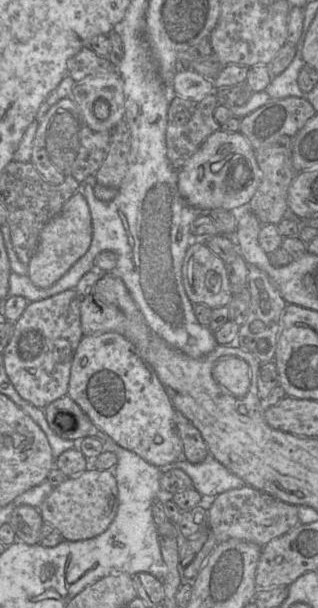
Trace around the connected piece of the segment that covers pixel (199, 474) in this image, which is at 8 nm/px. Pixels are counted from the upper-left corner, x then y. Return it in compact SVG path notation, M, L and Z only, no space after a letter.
M210 453L199 464L192 464L185 459L180 459L172 466L183 470L191 478L193 488L205 500L211 500L221 493L246 486L241 478L231 473Z

